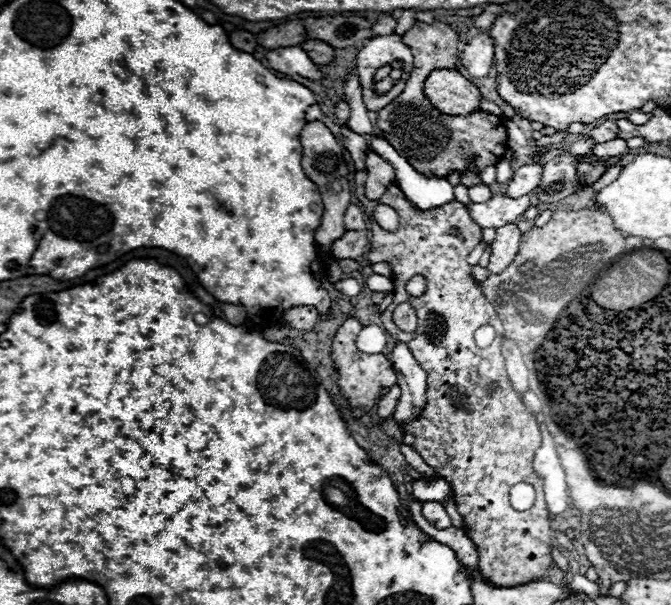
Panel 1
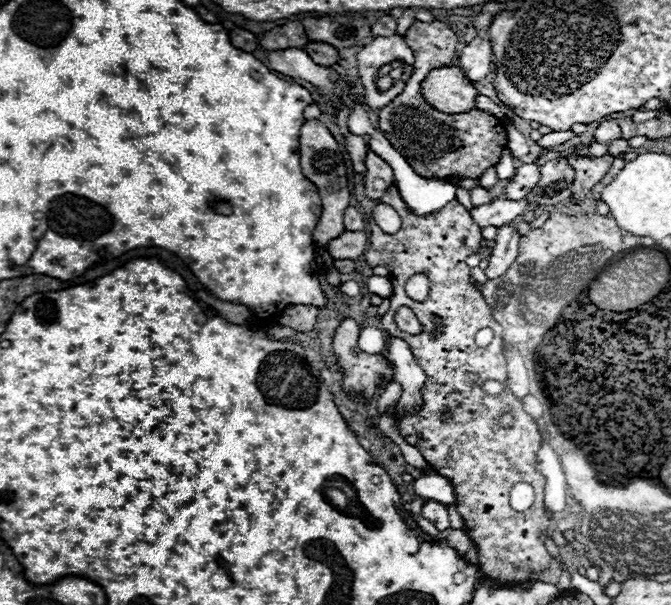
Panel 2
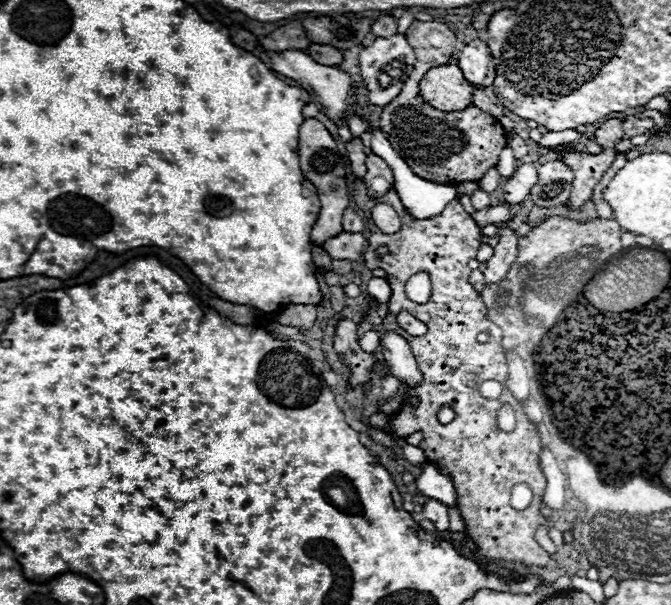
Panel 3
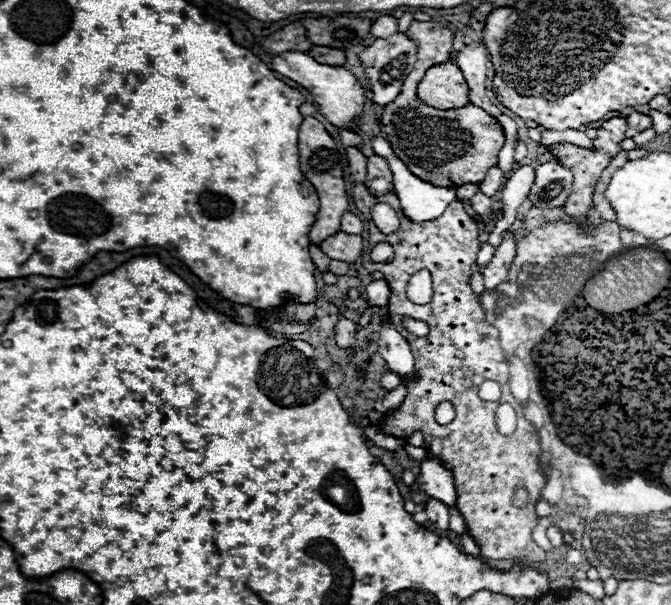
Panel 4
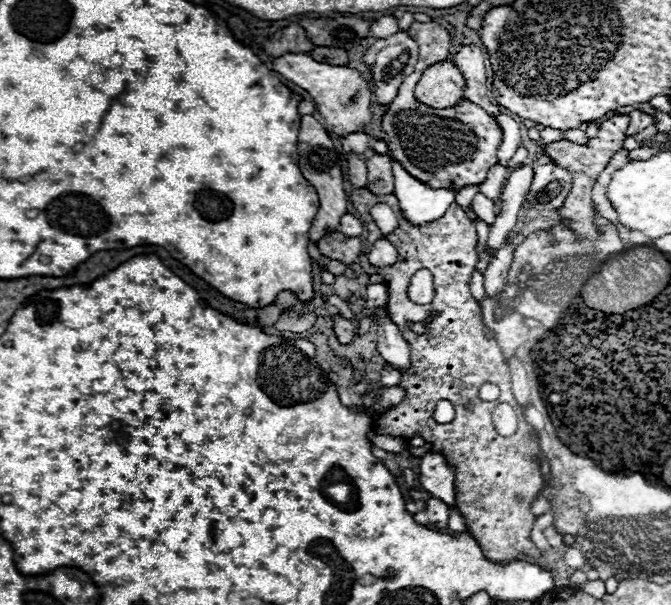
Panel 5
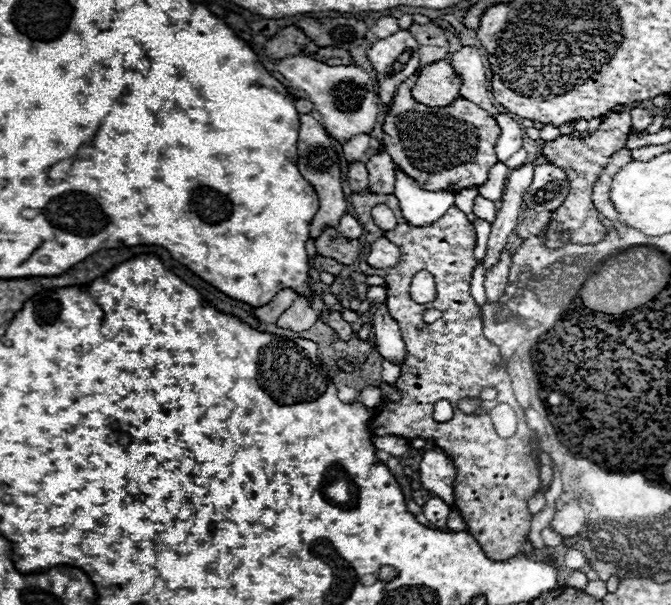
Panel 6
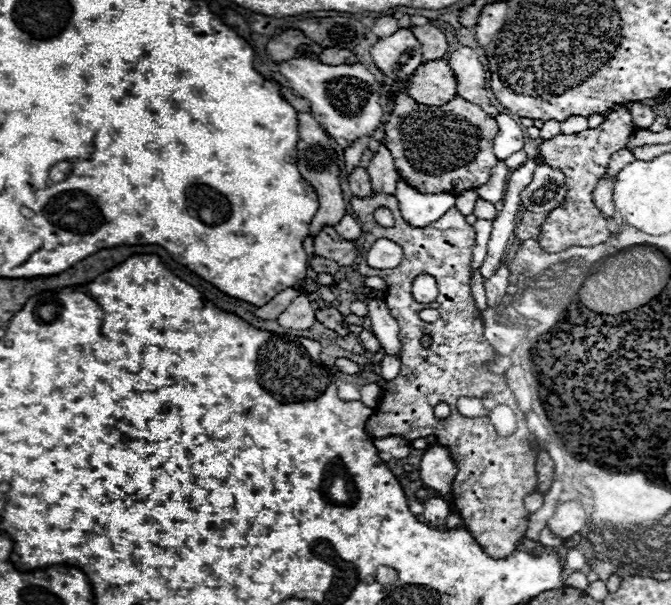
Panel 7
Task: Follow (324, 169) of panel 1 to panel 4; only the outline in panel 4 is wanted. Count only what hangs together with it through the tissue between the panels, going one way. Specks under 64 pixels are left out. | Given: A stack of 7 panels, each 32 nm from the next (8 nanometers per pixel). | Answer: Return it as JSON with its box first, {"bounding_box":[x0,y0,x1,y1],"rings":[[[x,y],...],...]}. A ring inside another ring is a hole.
{"bounding_box":[298,116,348,244],"rings":[[[306,116],[300,124],[300,136],[298,136],[298,152],[300,152],[300,170],[306,180],[310,180],[320,196],[320,212],[318,218],[310,230],[310,242],[320,244],[330,234],[340,232],[340,220],[342,214],[348,210],[348,194],[344,184],[344,168],[342,168],[342,156],[338,152],[336,142],[326,132],[326,128],[312,116]]]}

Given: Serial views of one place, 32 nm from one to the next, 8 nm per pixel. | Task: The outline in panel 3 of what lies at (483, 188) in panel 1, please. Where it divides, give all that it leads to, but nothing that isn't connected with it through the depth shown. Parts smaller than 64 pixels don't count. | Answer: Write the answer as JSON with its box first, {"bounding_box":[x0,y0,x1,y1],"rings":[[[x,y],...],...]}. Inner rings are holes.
{"bounding_box":[472,190,492,210],"rings":[[[474,190],[472,192],[472,206],[476,208],[476,210],[480,210],[480,208],[484,208],[484,206],[490,206],[492,204],[492,198],[490,198],[490,194],[486,194],[484,190]]]}

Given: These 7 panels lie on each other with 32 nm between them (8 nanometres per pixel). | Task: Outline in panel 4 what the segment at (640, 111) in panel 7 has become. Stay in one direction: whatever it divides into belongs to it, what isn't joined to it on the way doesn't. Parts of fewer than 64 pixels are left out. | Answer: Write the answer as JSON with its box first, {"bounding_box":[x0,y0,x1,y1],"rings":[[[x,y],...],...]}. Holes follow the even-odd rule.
{"bounding_box":[626,112,652,138],"rings":[[[634,112],[634,114],[630,114],[630,116],[626,118],[626,138],[636,136],[638,132],[642,132],[642,130],[646,130],[646,128],[650,128],[650,126],[652,126],[650,116],[644,116],[644,114]]]}

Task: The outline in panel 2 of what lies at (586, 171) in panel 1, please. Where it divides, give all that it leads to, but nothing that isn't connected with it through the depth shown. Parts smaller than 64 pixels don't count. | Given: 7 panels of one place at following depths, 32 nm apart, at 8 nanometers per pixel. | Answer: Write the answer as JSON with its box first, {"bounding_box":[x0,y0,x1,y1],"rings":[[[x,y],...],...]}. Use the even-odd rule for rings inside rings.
{"bounding_box":[570,156,612,192],"rings":[[[570,156],[570,164],[576,170],[574,192],[590,192],[590,188],[608,172],[612,164],[612,156],[602,158],[586,158],[586,156]]]}

